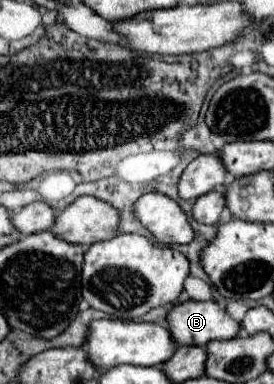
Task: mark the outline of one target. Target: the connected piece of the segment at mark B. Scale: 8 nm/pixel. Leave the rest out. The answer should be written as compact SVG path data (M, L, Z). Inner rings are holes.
M186 301L176 305L168 313L168 327L176 343L180 345L206 345L214 339L232 339L240 333L240 323L228 315L216 301Z

